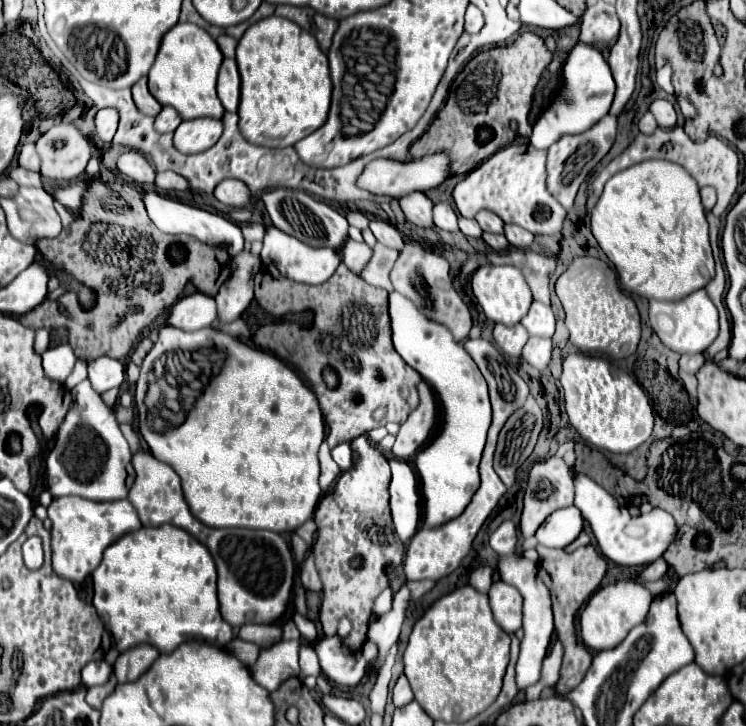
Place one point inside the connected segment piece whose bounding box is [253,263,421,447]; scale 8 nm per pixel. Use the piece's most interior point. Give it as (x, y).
(343, 324)

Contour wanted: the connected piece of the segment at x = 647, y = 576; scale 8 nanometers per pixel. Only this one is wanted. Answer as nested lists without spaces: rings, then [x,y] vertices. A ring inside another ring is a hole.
[[[661,557],[661,559],[649,563],[649,565],[637,575],[637,579],[643,581],[643,583],[645,583],[645,581],[657,581],[657,579],[663,577],[663,573],[667,573],[667,569],[669,569],[669,565],[667,565],[667,561]]]

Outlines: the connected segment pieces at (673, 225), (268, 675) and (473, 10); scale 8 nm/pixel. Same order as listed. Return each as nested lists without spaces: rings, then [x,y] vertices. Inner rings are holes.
[[[649,159],[613,175],[605,183],[605,189],[591,211],[591,231],[603,253],[615,265],[621,287],[629,293],[659,301],[681,301],[693,291],[703,289],[715,277],[707,229],[709,225],[701,205],[699,185],[683,167],[665,159]]]
[[[293,620],[285,622],[282,630],[282,640],[269,649],[261,649],[259,659],[249,669],[255,683],[267,691],[275,691],[291,675],[299,677],[299,630]]]
[[[468,5],[465,13],[464,32],[478,33],[484,25],[482,12],[474,5]]]

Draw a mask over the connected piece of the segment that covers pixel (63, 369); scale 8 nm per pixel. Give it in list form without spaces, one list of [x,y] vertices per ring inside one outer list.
[[[57,345],[43,353],[43,371],[49,379],[53,379],[57,383],[65,383],[75,361],[77,361],[77,357],[75,357],[71,345]]]

